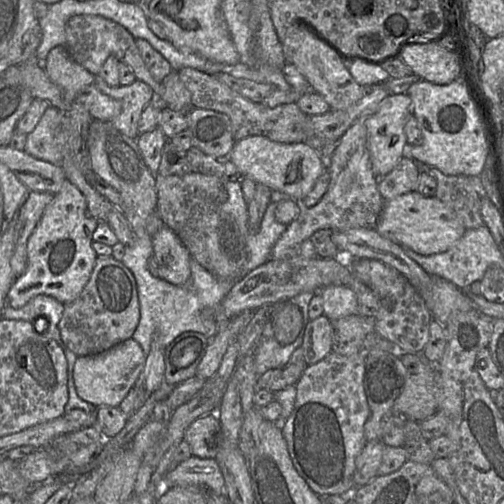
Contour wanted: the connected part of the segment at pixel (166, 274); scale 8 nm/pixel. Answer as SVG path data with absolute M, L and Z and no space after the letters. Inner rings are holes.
M164 224L152 237L152 242L150 272L175 285L187 283L191 276L191 255L175 232Z

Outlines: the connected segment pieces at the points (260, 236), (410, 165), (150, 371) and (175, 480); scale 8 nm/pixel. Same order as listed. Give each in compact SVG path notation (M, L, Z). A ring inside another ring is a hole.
M276 202L269 203L258 230L250 233L247 240L248 258L242 275L248 274L270 259L274 244L287 228L287 225L276 220L275 209Z
M403 157L393 170L379 177L378 190L385 201L413 192L421 173L414 161Z
M156 337L153 338L151 349L146 356L144 368L138 377L134 388L143 388L146 401L150 395L157 390L164 381L165 360L163 347Z
M191 456L164 475L166 487L207 487L216 494L225 492L225 483L215 458Z

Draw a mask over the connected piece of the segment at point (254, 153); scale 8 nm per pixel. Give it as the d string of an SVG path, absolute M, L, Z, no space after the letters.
M250 136L236 141L229 156L244 178L264 184L275 192L301 203L316 180L326 171L319 154L305 143L277 143L264 136Z

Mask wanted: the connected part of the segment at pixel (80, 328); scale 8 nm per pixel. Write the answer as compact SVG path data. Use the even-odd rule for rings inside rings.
M98 256L82 292L74 301L64 304L58 327L64 346L79 357L101 353L131 338L139 318L139 299L133 273L112 256Z

